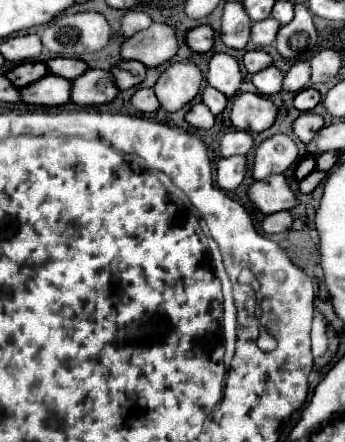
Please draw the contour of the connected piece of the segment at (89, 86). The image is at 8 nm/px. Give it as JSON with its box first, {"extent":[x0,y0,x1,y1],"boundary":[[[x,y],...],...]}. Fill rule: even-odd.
{"extent":[72,68,118,106],"boundary":[[[90,68],[88,74],[72,82],[72,102],[78,106],[100,106],[108,104],[118,96],[118,86],[114,76],[106,70]]]}

